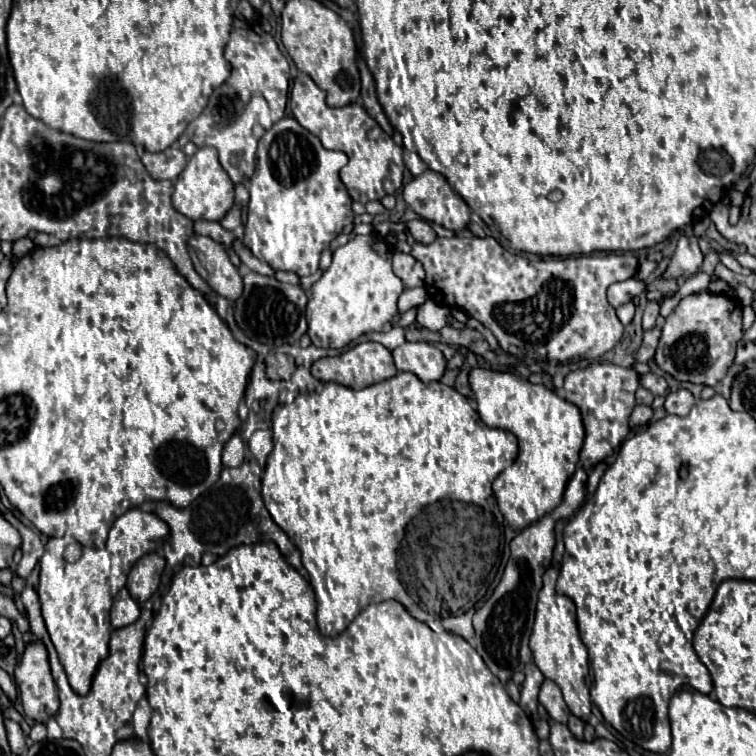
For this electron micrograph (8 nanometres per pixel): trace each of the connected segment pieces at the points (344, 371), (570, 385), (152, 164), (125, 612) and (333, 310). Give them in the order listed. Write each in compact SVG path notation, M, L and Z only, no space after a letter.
M367 341L367 343L355 345L353 349L337 355L337 357L323 357L323 359L315 361L315 365L311 367L311 373L315 379L319 379L323 383L335 381L335 383L341 383L351 389L363 389L367 385L373 385L373 383L379 383L379 381L385 381L385 379L397 375L397 367L393 363L389 349L385 349L381 343Z
M609 361L591 363L583 369L571 371L565 377L565 399L579 407L585 425L585 441L581 447L581 465L591 469L593 465L615 455L619 445L629 433L629 415L635 407L635 391L639 387L639 375L633 369L613 365Z
M167 147L165 151L143 153L143 165L155 179L169 179L175 181L175 177L185 169L187 165L187 155L183 153L181 147Z
M121 589L115 595L113 607L111 607L111 627L119 629L125 625L131 625L139 619L139 605L131 599L127 589Z
M377 233L369 235L355 235L347 245L339 247L333 251L333 263L331 267L321 275L317 283L313 283L307 289L307 335L311 337L311 343L315 347L335 347L343 349L357 337L371 333L371 331L381 331L395 315L397 315L397 299L403 293L405 285L403 281L393 273L391 269L391 257L393 249L389 249L387 241L379 239Z

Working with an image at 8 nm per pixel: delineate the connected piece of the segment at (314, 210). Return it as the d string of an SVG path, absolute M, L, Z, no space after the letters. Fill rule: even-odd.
M283 117L261 137L257 149L257 167L253 177L249 179L249 215L245 225L243 243L253 251L253 255L267 263L273 269L291 271L299 277L311 275L319 269L319 259L323 249L343 231L345 225L353 223L351 197L345 185L339 179L339 169L347 163L347 155L343 151L329 151L321 145L321 141L301 127L293 117Z

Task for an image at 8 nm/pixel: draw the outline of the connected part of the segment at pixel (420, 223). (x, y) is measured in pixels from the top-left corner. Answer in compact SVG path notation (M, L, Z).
M413 219L413 221L407 221L405 223L405 229L411 233L411 237L419 243L433 243L435 241L435 231L431 229L431 225L425 221L425 219Z

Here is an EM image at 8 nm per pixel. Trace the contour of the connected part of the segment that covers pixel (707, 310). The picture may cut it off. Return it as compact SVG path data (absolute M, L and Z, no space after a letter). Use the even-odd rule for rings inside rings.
M691 293L665 319L655 363L675 381L689 381L699 385L719 383L735 361L737 343L743 339L743 305L739 299L723 293Z

